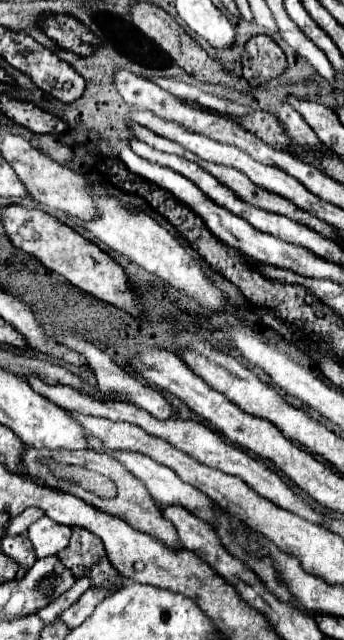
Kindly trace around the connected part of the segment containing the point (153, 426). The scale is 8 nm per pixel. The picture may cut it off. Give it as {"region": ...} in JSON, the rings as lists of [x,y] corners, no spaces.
{"region":[[[35,376],[27,378],[29,384],[33,386],[33,390],[45,398],[49,398],[51,402],[55,402],[57,406],[65,408],[65,410],[77,410],[81,414],[91,414],[91,416],[103,416],[103,418],[109,418],[113,422],[129,422],[129,424],[135,424],[135,426],[141,426],[147,434],[151,436],[159,436],[163,440],[167,440],[171,446],[175,446],[177,450],[181,452],[187,452],[191,458],[203,462],[205,466],[211,466],[211,468],[217,468],[225,474],[233,474],[237,478],[241,478],[249,488],[253,488],[259,496],[271,500],[275,506],[283,508],[283,510],[289,510],[293,514],[299,514],[301,518],[313,522],[313,524],[321,524],[325,526],[327,524],[327,516],[323,514],[317,514],[299,494],[295,494],[273,470],[265,468],[261,462],[257,462],[255,458],[251,458],[245,450],[241,450],[239,446],[223,440],[217,432],[213,432],[211,428],[195,422],[195,420],[181,420],[181,418],[169,418],[169,420],[155,420],[149,412],[143,412],[141,408],[137,408],[135,404],[119,404],[119,402],[101,402],[101,400],[91,400],[89,396],[83,396],[83,392],[75,392],[67,386],[49,386],[49,384],[43,384],[41,380],[35,380]]]}

